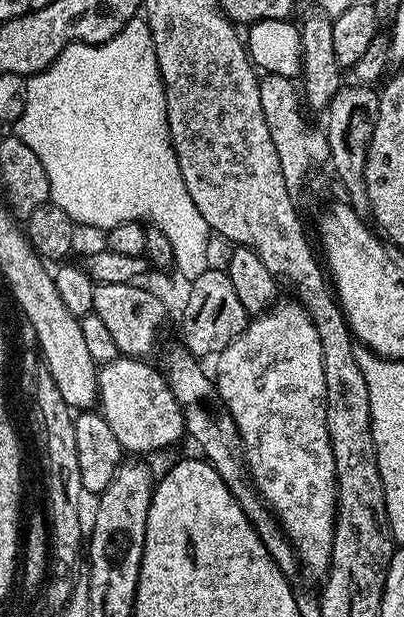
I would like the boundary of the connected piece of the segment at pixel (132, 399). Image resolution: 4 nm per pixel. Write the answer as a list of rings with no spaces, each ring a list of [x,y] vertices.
[[[118,357],[110,364],[102,366],[95,377],[95,391],[101,397],[100,416],[109,425],[115,439],[121,443],[124,452],[133,455],[147,455],[149,451],[157,451],[173,444],[185,433],[182,406],[168,389],[168,382],[160,377],[157,370],[145,364],[140,358]]]

